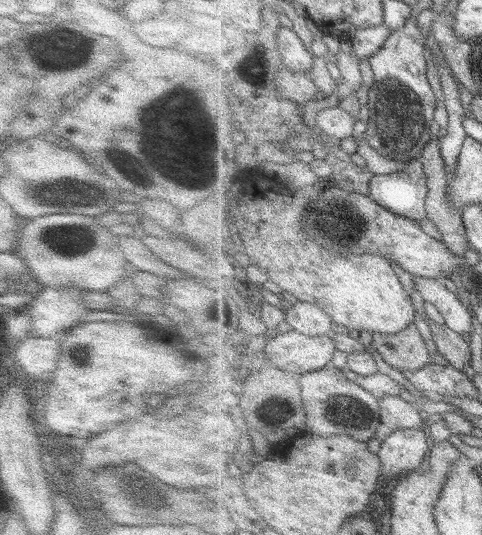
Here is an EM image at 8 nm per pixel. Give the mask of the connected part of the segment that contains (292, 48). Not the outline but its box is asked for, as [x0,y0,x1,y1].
[279,26,315,72]

